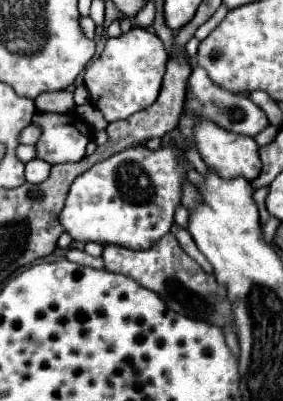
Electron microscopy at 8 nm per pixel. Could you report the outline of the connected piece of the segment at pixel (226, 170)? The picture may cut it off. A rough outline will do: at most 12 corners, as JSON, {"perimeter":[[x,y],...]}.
{"perimeter":[[197,115],[193,139],[221,177],[259,175],[259,145]]}

